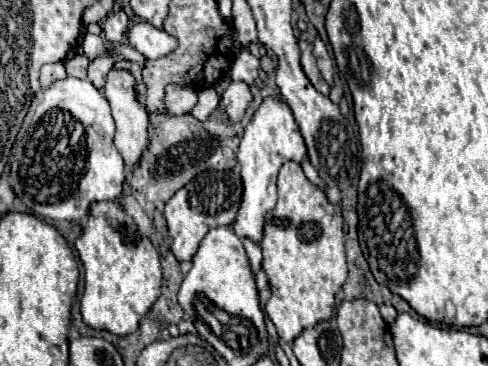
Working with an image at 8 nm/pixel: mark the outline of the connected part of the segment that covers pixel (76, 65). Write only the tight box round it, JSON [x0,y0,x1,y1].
[64,53,88,79]

